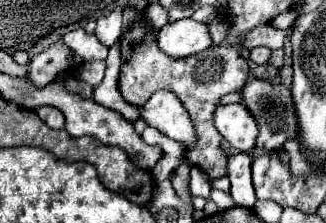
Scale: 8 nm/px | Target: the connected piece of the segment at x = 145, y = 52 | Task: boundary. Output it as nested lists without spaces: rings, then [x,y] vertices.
[[[143,19],[133,27],[133,31],[125,33],[121,37],[121,73],[119,73],[119,91],[123,99],[131,105],[145,105],[147,99],[159,91],[167,89],[179,97],[183,107],[189,111],[191,121],[197,131],[197,147],[187,151],[187,157],[193,165],[201,167],[209,179],[225,175],[225,151],[223,151],[223,137],[219,137],[219,131],[213,125],[213,115],[219,105],[219,99],[227,93],[243,89],[243,85],[249,81],[249,65],[241,57],[241,53],[233,47],[209,47],[193,57],[187,59],[173,59],[159,51],[155,43],[155,29],[147,25]]]

